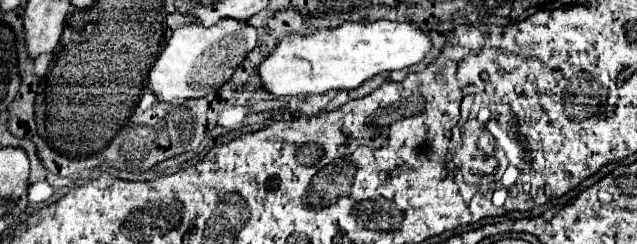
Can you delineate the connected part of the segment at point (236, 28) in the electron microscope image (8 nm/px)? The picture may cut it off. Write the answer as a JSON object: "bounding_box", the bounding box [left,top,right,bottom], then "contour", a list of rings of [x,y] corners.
{"bounding_box":[149,17,257,103],"contour":[[[223,17],[219,23],[215,23],[211,27],[195,25],[195,23],[177,27],[173,31],[167,47],[159,55],[157,63],[151,67],[149,87],[157,95],[159,101],[167,101],[167,103],[171,103],[173,99],[199,99],[199,97],[205,97],[205,95],[217,91],[223,83],[227,83],[231,79],[231,75],[235,73],[235,69],[243,63],[247,53],[251,53],[255,47],[257,47],[257,29],[251,27],[249,23],[235,21],[231,17]]]}

